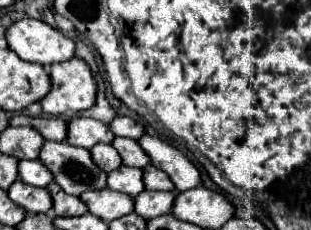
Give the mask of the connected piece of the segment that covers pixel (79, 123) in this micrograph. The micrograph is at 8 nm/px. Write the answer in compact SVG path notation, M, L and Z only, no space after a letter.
M73 117L67 125L67 143L91 149L97 143L111 143L113 133L109 127L97 119Z

